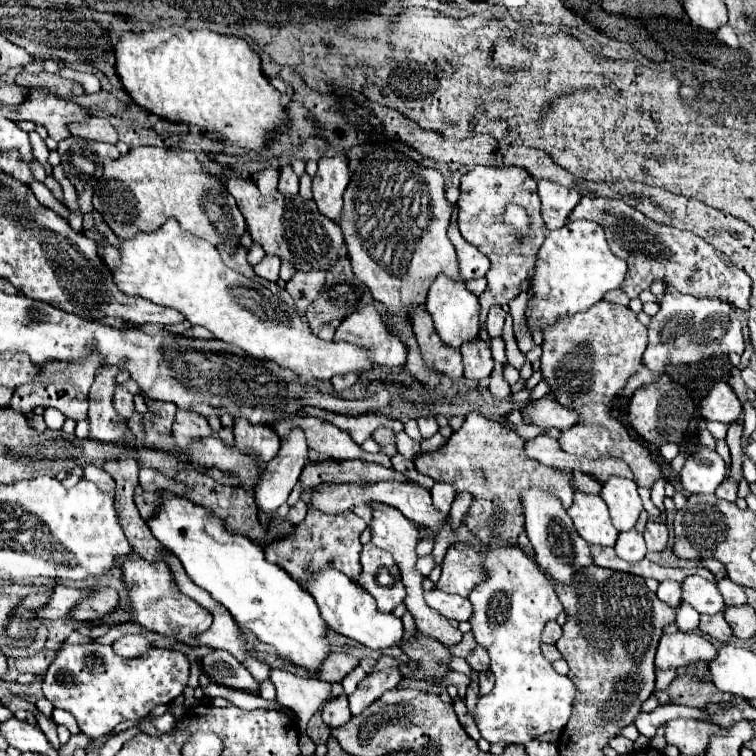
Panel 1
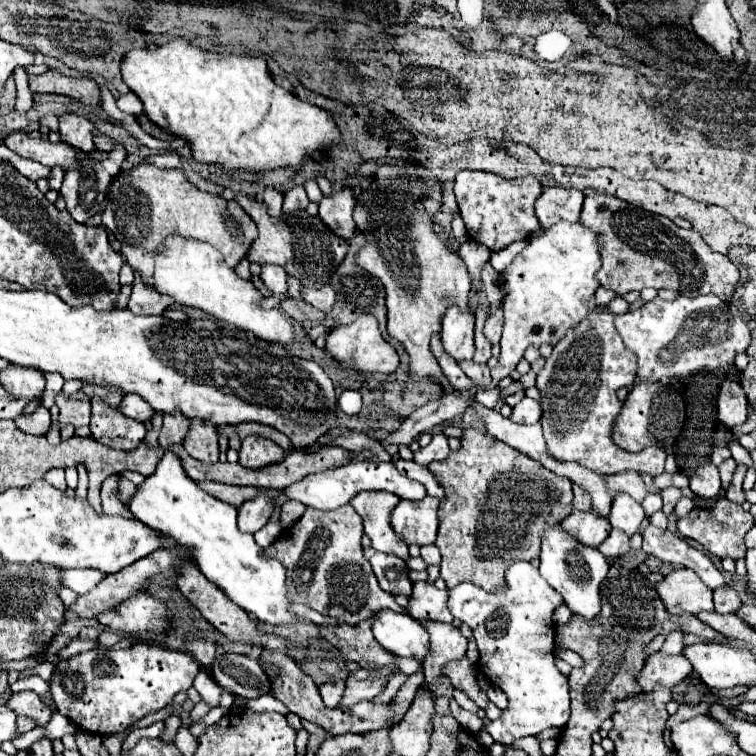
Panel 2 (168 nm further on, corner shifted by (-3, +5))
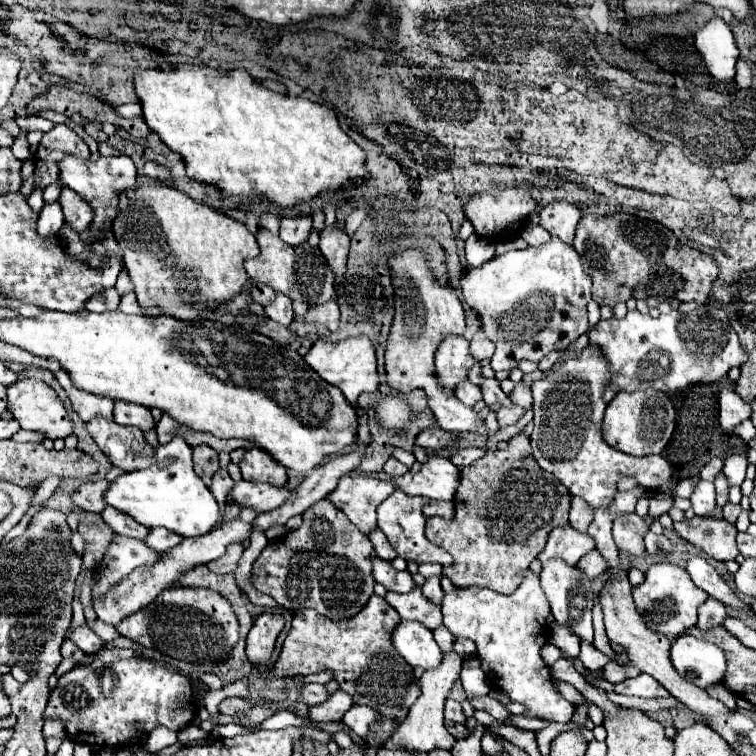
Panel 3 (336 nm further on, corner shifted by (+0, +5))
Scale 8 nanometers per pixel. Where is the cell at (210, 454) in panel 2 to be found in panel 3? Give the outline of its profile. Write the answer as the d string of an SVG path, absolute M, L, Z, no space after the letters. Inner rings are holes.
M206 445L194 447L194 469L206 487L210 487L210 479L218 471L218 453Z

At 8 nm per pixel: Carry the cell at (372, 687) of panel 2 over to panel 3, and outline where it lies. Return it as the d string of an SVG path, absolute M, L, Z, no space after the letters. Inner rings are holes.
M336 691L328 701L314 705L308 709L308 719L312 723L326 723L326 721L340 721L342 715L352 707L352 697L344 691Z

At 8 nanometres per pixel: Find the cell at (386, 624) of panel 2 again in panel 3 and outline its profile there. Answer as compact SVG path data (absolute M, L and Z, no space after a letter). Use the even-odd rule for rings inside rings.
M402 621L394 629L394 647L412 667L434 669L442 663L442 651L436 645L432 631L422 623Z

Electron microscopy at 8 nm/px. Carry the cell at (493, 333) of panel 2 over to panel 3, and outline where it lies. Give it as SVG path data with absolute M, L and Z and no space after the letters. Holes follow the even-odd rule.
M476 331L474 339L470 341L470 353L474 355L476 361L484 361L490 359L494 355L494 343L484 335L484 331Z

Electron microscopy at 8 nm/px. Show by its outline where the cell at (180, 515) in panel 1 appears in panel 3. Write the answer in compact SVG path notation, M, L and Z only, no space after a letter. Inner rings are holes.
M176 435L170 443L156 449L156 463L148 469L116 477L106 495L106 503L146 527L166 527L182 537L206 535L222 521L220 507L210 489L196 475L192 465L192 447Z

